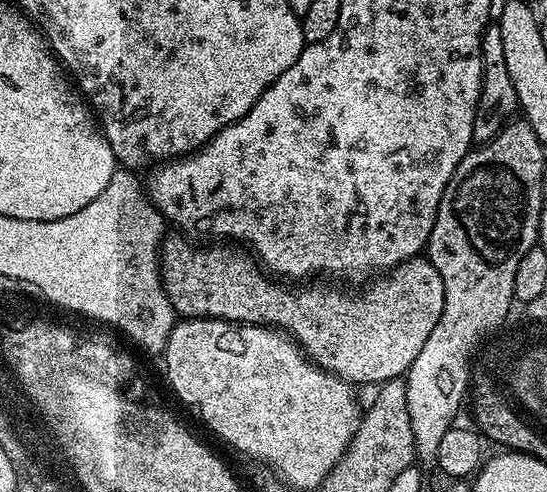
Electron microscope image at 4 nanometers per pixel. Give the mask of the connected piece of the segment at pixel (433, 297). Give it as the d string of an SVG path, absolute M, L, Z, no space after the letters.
M177 236L181 238L166 237L161 244L161 252L159 261L161 264L161 283L169 297L169 303L173 305L174 315L180 316L182 319L187 318L222 318L228 322L246 322L252 326L272 326L278 330L285 331L298 346L305 352L305 357L309 361L314 362L316 366L326 370L329 374L334 374L336 378L341 378L344 382L350 384L364 383L382 383L389 382L392 378L401 378L409 373L411 364L415 360L415 356L419 356L423 344L427 341L427 336L431 336L431 328L435 328L435 324L439 324L439 316L443 316L443 280L439 276L439 272L435 272L435 268L429 263L428 257L418 256L416 258L408 258L406 262L401 262L397 266L392 267L388 271L389 278L381 278L385 276L377 276L372 279L364 287L365 294L361 294L356 298L353 294L344 294L341 290L336 290L333 286L305 286L309 284L282 284L280 281L274 280L258 263L255 261L252 253L246 252L241 248L234 248L229 244L209 244L204 250L201 246L192 246L190 239L185 236Z

